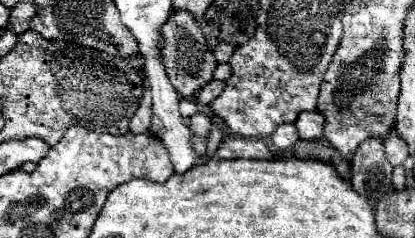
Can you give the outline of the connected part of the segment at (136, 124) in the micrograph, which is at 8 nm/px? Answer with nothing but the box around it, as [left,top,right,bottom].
[130,77,152,131]

